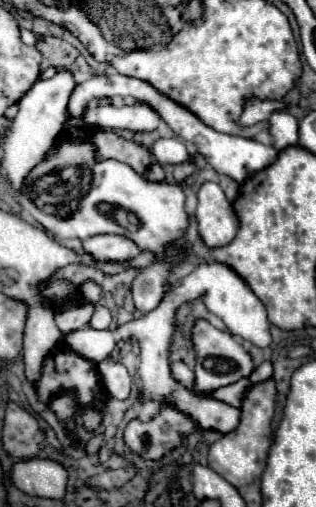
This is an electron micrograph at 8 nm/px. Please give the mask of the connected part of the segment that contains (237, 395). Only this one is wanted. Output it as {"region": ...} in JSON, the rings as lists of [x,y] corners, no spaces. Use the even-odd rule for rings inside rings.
{"region":[[[241,379],[233,385],[227,385],[227,387],[221,387],[219,391],[213,391],[211,397],[217,399],[217,401],[223,401],[227,405],[233,405],[233,407],[239,407],[239,403],[243,401],[243,395],[247,391],[247,387],[251,385],[249,379]]]}

